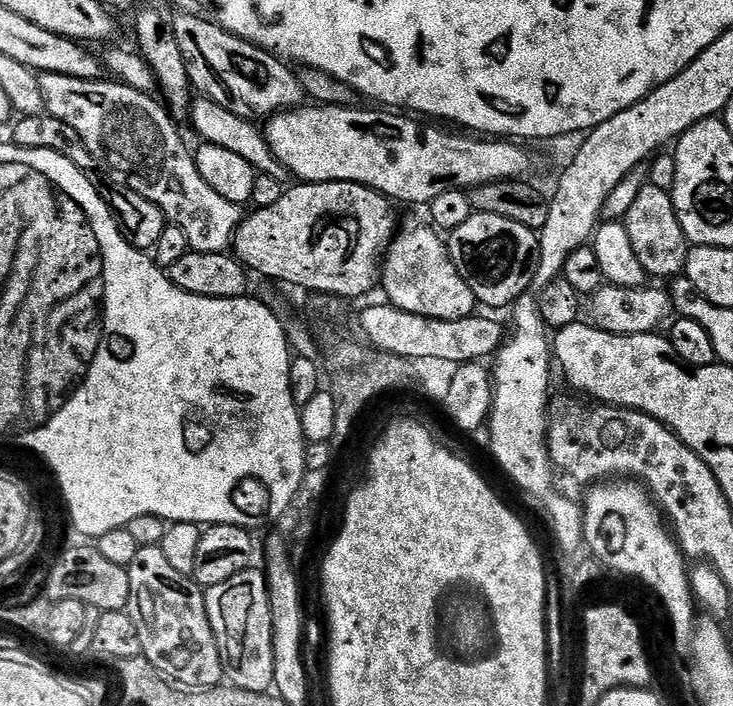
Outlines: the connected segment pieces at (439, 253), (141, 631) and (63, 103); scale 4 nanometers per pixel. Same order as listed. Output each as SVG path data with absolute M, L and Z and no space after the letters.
M424 224L403 225L392 238L382 265L382 289L388 295L387 303L427 319L452 320L473 315L478 308L476 295L458 274L441 233Z
M159 546L140 548L134 554L134 562L128 567L130 574L130 602L127 614L134 618L134 627L138 629L138 638L142 642L142 654L173 685L184 690L203 690L219 688L225 683L226 677L222 658L218 654L218 642L214 638L214 630L210 630L210 618L206 614L204 601L205 589L199 588L196 581L186 574L178 574L174 566L162 554Z
M49 72L40 76L40 89L47 115L62 118L66 126L78 130L78 138L82 138L86 150L90 150L90 154L99 162L101 168L112 173L118 182L130 186L134 194L142 194L142 198L154 202L154 206L162 210L167 223L182 226L191 251L228 252L233 247L234 237L242 219L241 205L222 198L218 190L210 190L206 178L198 174L195 155L190 148L188 152L179 130L176 129L177 121L159 99L108 78L79 80Z

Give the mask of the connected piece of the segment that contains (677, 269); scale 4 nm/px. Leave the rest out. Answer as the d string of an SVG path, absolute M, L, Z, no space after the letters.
M645 182L642 190L638 190L638 196L631 203L622 223L630 234L630 246L634 246L634 254L638 256L638 262L642 264L649 277L676 278L683 273L690 241L678 222L671 191L659 189Z

